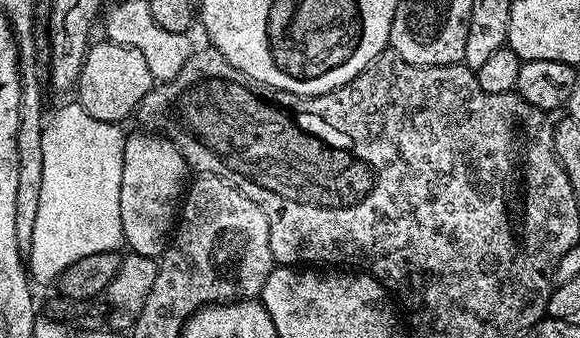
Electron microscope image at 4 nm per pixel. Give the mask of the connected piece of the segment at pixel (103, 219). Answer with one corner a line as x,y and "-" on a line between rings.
69,100
66,106
61,106
57,111
48,115
45,131
43,132
43,189
39,191
39,213
35,216
35,236
32,237
31,248
27,251
27,270
34,279
37,278
41,282
49,282
52,280
60,279
63,271
71,264
75,264
75,260
83,260
83,256
91,256
99,252
107,252
108,250
117,250
122,245
123,239
121,237
121,217
119,216
119,184
123,180
123,152
125,151
125,140
127,137
126,131
121,131
122,127
116,122
104,122
103,120
95,120
95,116
91,116
82,108
76,100

